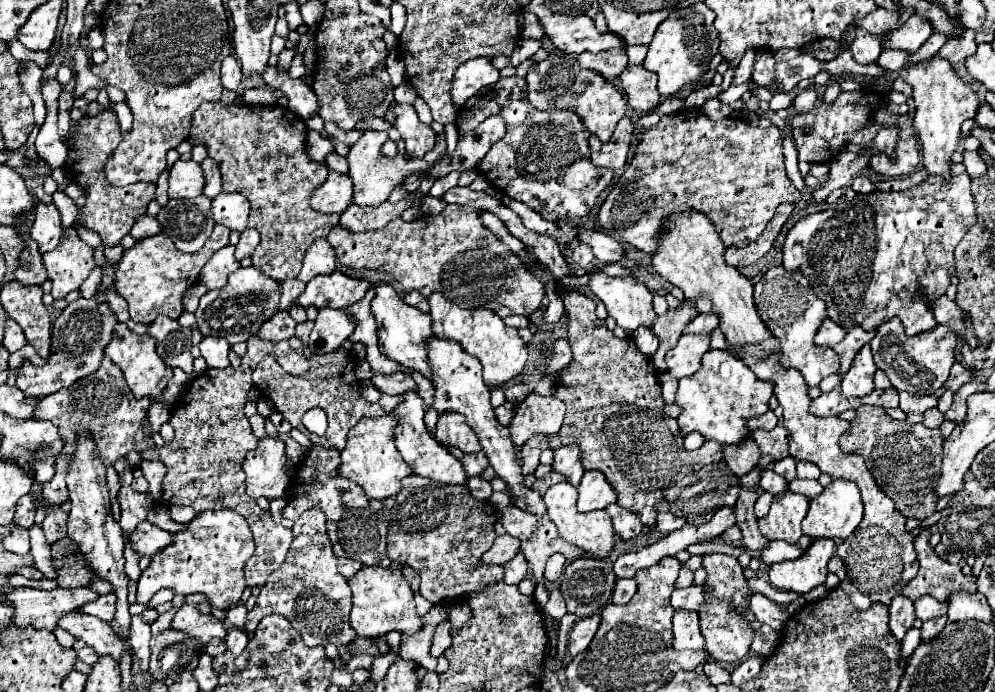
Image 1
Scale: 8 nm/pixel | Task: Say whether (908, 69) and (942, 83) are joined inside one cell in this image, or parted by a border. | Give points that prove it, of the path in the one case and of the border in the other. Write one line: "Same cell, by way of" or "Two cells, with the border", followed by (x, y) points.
Same cell, by way of (930, 74)

